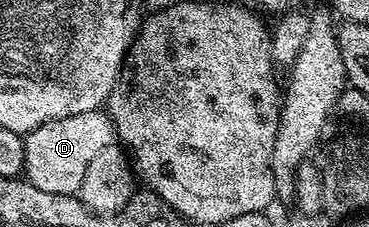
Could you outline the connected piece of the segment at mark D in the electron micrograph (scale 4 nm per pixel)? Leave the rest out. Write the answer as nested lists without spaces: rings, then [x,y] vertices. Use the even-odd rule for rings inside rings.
[[[101,109],[44,123],[24,136],[24,176],[47,193],[78,194],[90,162],[103,148],[114,144],[115,138],[113,120]]]

